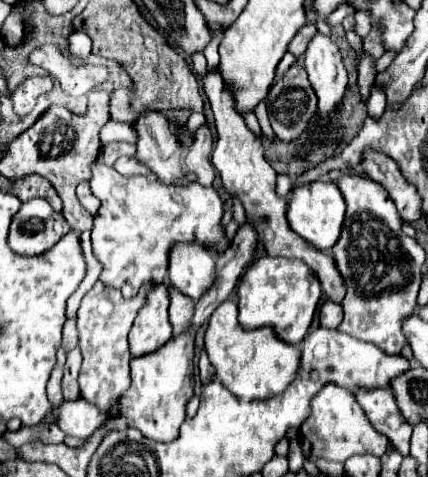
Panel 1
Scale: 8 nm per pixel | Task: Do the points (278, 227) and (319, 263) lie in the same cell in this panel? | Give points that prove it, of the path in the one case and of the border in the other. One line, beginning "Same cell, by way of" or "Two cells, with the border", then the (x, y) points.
Same cell, by way of (299, 247)

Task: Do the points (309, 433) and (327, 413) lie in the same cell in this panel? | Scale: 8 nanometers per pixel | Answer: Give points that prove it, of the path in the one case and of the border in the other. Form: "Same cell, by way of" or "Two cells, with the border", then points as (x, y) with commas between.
Same cell, by way of (318, 422)

